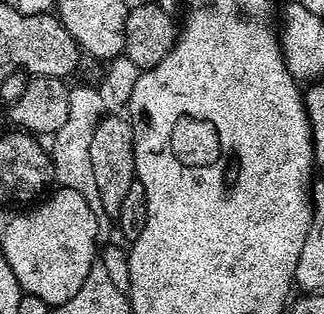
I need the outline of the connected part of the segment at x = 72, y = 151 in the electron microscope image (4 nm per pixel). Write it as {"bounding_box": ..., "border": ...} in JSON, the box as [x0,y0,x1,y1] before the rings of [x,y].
{"bounding_box":[51,84,107,218],"border":[[[85,84],[79,85],[78,88],[70,87],[71,110],[67,113],[67,122],[52,137],[51,155],[56,183],[60,187],[83,194],[83,198],[87,198],[87,206],[91,206],[94,214],[101,218],[105,216],[105,211],[99,198],[99,186],[95,184],[95,166],[91,166],[91,134],[95,134],[95,126],[101,117],[106,115],[107,96],[100,87],[97,88],[88,88]]]}

